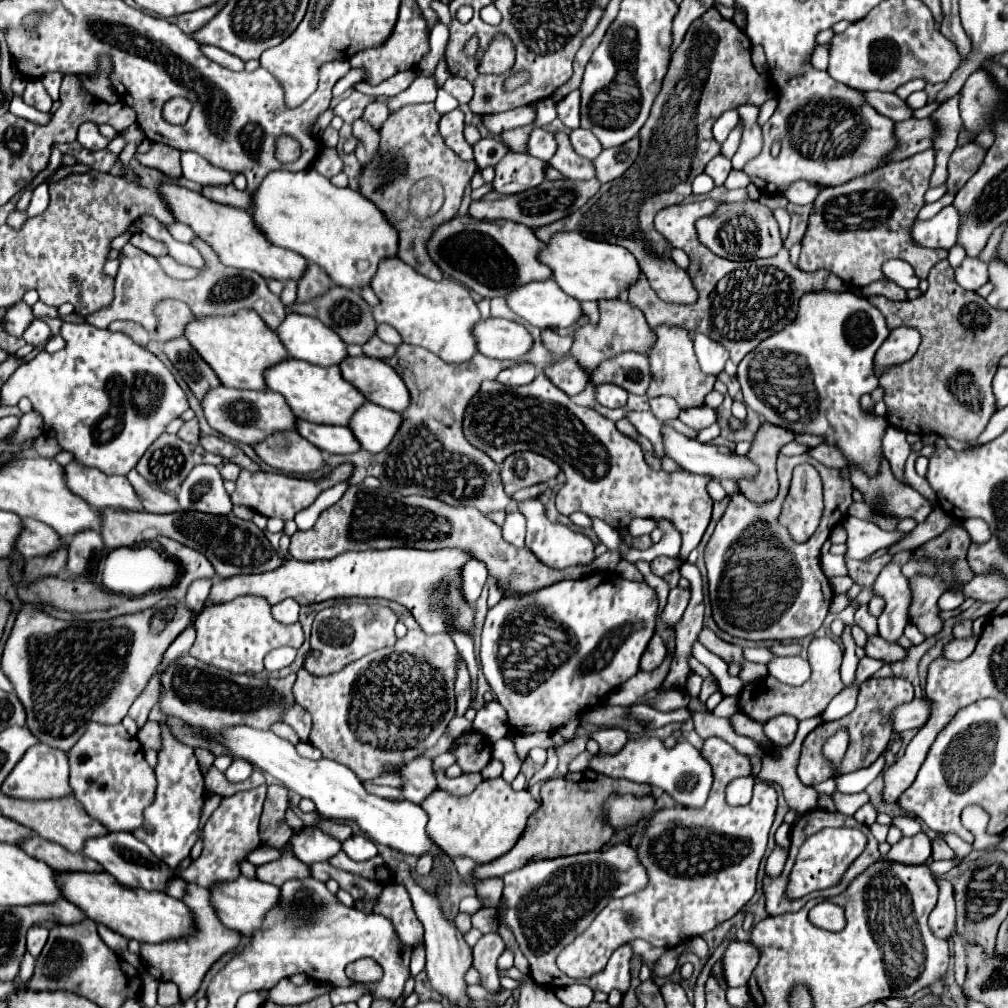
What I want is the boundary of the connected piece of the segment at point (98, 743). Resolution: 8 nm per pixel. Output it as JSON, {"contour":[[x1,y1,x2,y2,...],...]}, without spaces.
{"contour":[[89,724,85,734,69,750,71,778,69,784,75,792,75,798,83,804,87,814,101,822,107,830,113,832,131,832,143,824,143,810,153,802,157,788,155,772,143,758,143,748,135,736,131,736,123,724]]}

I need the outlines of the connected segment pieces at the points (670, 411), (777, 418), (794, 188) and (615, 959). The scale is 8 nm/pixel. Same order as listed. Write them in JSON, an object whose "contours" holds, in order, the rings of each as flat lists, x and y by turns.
{"contours":[[[669,396,653,398,651,400,651,410,657,418,677,418,677,404]],[[809,292,799,300,799,314,789,328,769,336,741,360,737,380,741,384,745,404,769,424,781,424,781,428,789,428,799,434,821,436,825,444,841,450,849,466,865,472,869,478,875,478,881,462,885,460,881,442,889,424,885,416,865,412,859,400,863,394,873,392,879,386,873,372,873,358,887,336,889,330,883,314,869,304,867,298,857,298,851,292]],[[797,182,797,184,791,184,789,186,789,192,783,196,793,202,793,204,811,204,819,194,819,188,815,184,809,184,809,182]],[[625,944,623,950,613,952,607,968,591,978,581,978,581,984,591,986,593,990,601,990,601,992,611,992,613,988,621,990,623,994,629,990,629,960,633,956,633,948,631,944]]]}

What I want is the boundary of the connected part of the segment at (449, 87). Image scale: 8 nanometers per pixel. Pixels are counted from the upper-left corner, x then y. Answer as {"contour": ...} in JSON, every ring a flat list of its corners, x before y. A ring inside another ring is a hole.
{"contour":[[449,76,447,82,443,84,445,92,449,92,451,96,455,96,459,102,469,102,471,96,473,96,473,86,463,80,463,78,457,78,457,76]]}

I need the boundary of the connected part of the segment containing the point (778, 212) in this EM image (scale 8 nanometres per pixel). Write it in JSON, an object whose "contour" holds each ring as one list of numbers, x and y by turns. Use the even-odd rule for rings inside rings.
{"contour":[[777,208,773,210,773,215,779,224,781,238,784,241,787,238,787,234,790,228,790,214,786,209]]}

